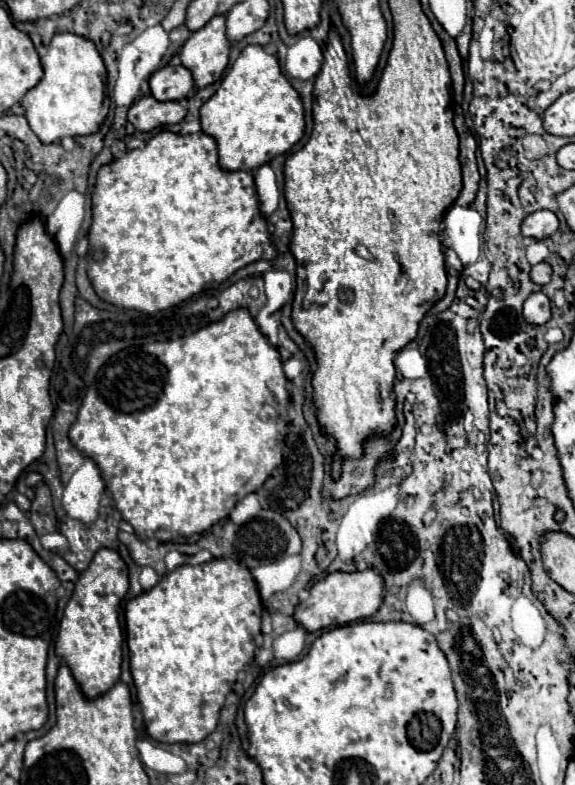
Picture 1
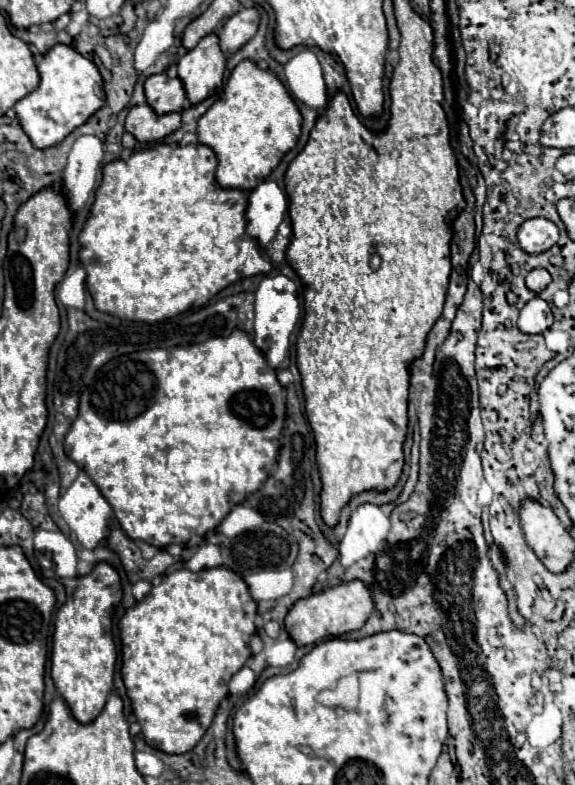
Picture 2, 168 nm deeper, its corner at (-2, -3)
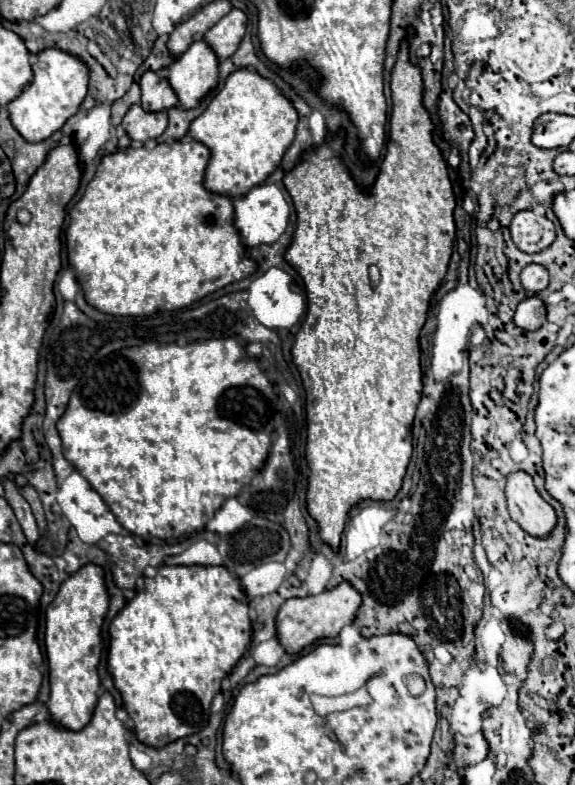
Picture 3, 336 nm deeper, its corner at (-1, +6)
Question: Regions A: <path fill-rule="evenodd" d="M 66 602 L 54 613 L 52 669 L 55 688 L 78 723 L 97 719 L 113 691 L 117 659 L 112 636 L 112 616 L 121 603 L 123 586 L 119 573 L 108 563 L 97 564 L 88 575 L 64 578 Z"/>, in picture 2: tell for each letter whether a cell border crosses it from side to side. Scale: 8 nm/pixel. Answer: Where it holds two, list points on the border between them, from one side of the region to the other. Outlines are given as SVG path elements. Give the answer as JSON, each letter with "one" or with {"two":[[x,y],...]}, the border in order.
{"A":"one"}

